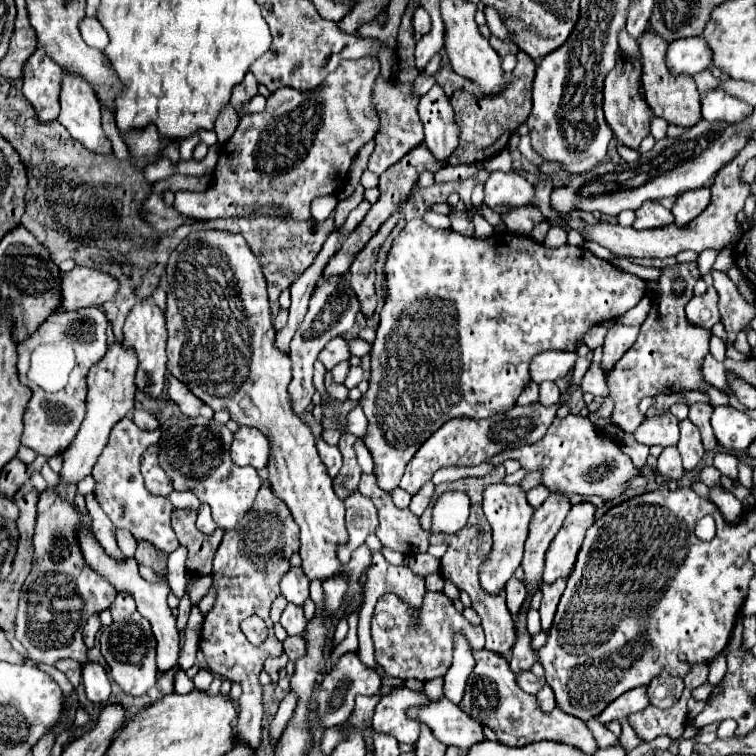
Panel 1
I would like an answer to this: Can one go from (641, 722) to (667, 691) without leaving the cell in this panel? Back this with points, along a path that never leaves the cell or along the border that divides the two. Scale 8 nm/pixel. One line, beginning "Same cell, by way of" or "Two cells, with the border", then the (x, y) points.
Two cells, with the border (649, 705), (660, 709), (670, 708), (679, 701), (679, 698), (681, 697), (681, 694), (683, 693), (684, 689)

